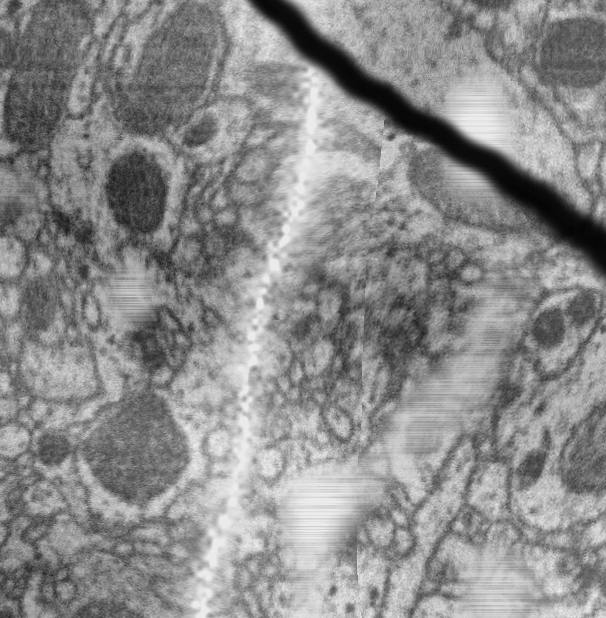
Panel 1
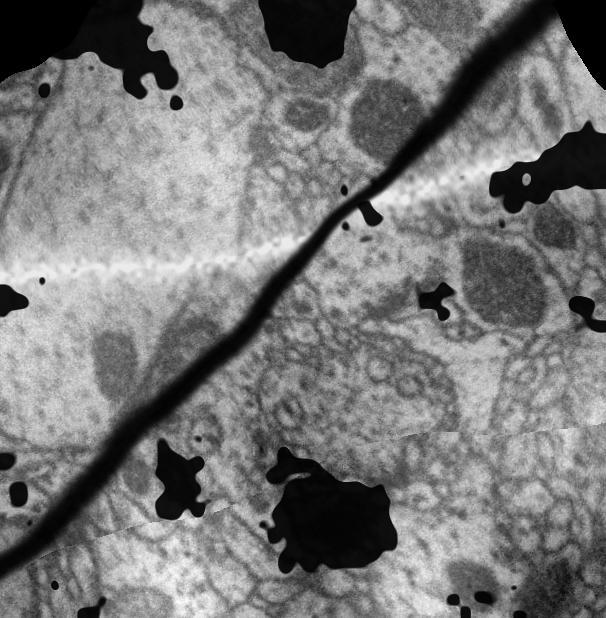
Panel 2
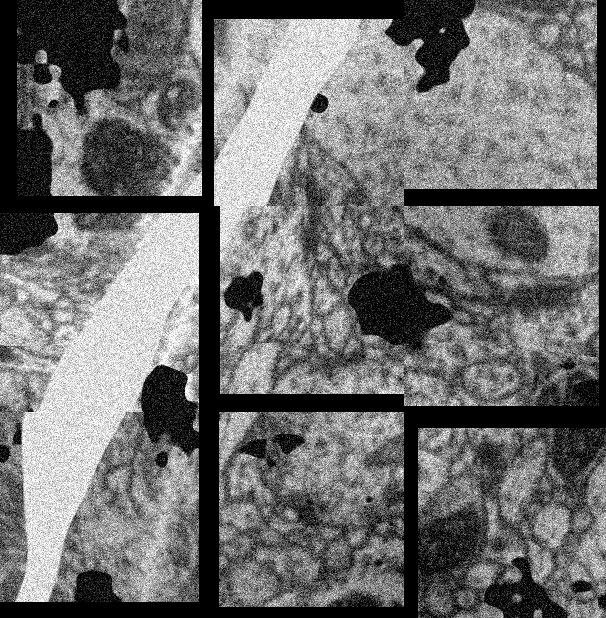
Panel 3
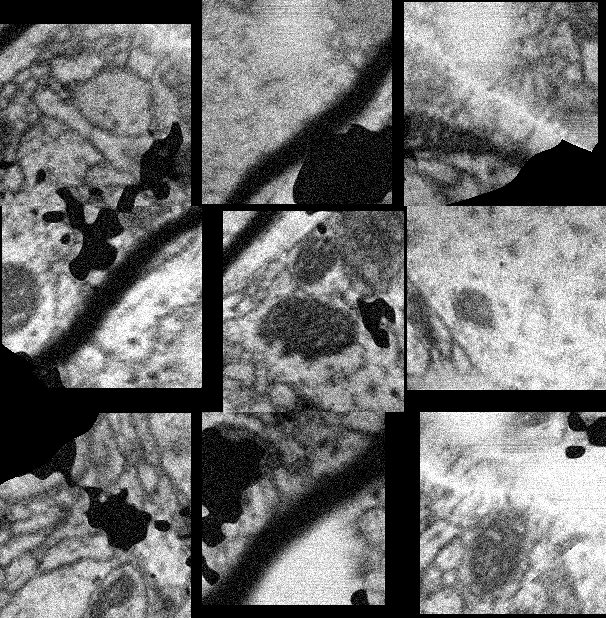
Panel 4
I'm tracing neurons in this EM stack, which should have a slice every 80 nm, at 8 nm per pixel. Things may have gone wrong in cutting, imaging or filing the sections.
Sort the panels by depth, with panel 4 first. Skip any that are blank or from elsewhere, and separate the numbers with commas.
4, 3, 2, 1

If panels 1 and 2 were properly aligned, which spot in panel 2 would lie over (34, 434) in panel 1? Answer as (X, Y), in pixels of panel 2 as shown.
(556, 201)

